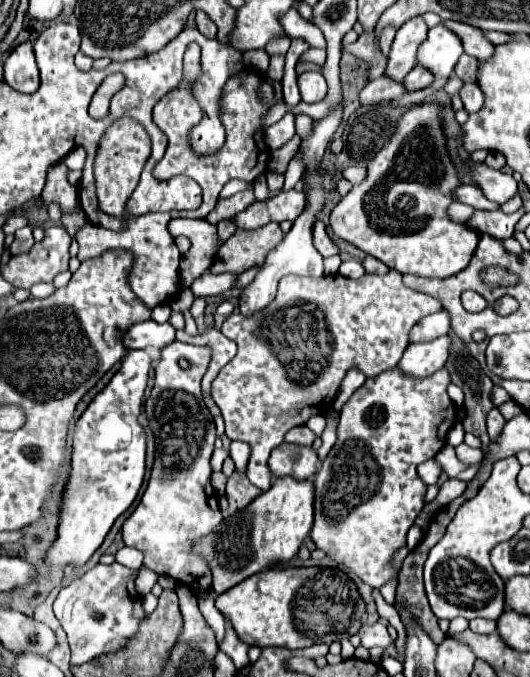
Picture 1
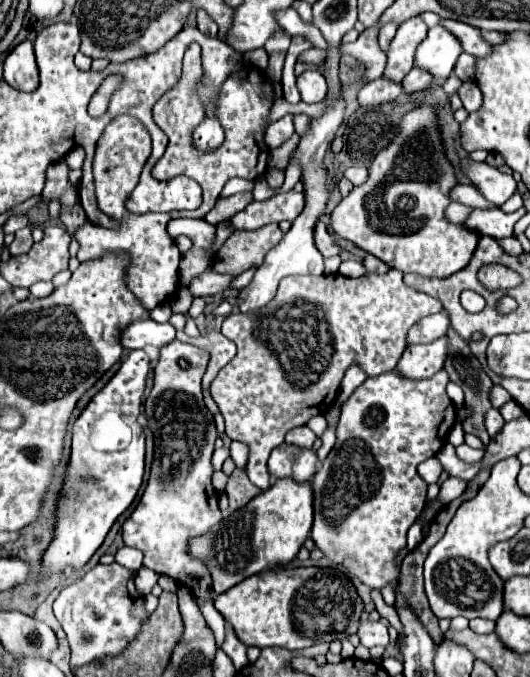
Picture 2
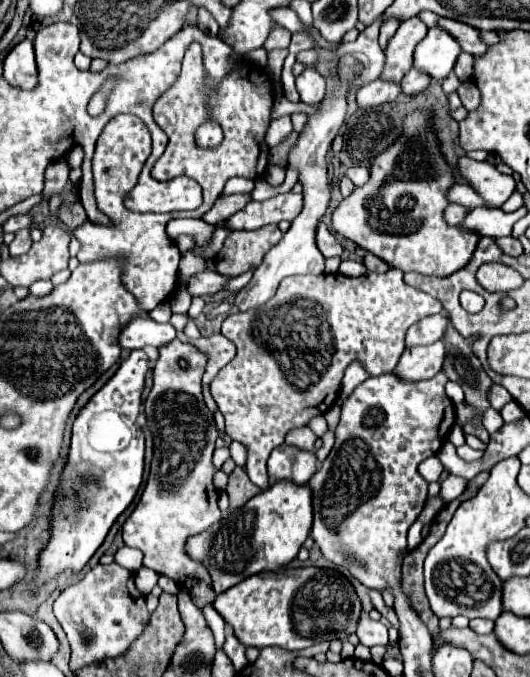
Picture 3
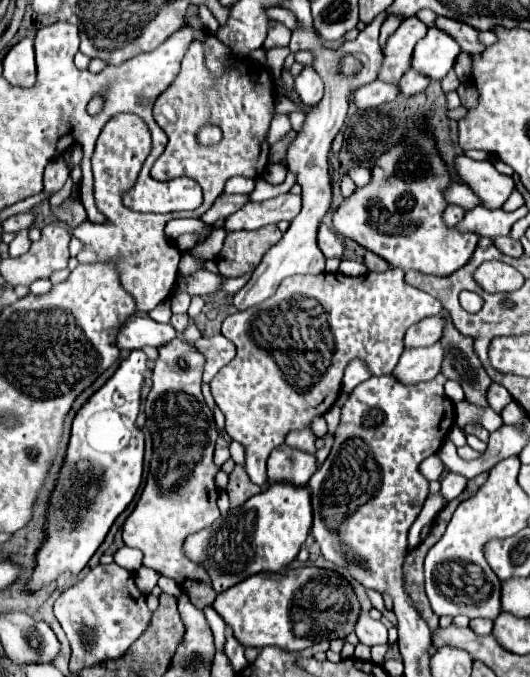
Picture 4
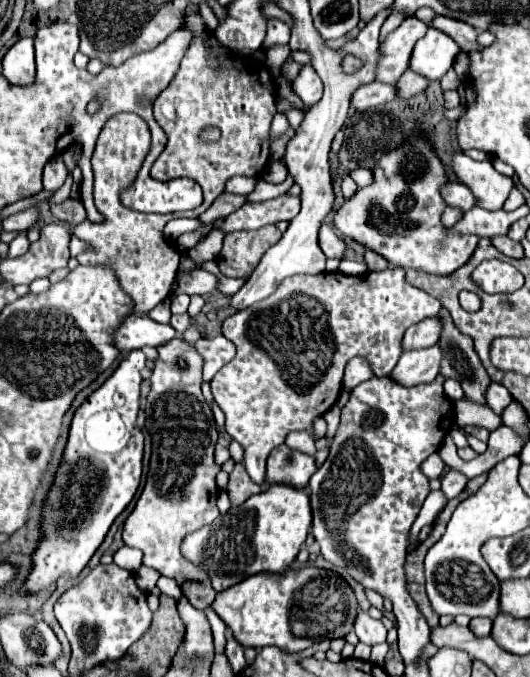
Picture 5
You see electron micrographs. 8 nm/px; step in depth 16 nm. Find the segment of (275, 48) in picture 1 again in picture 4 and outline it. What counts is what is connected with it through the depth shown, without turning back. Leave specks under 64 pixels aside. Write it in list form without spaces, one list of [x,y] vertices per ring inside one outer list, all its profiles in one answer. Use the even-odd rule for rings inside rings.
[[[272,20],[268,28],[268,36],[264,40],[264,50],[276,48],[276,46],[288,46],[288,42],[290,42],[290,30],[284,24]]]

